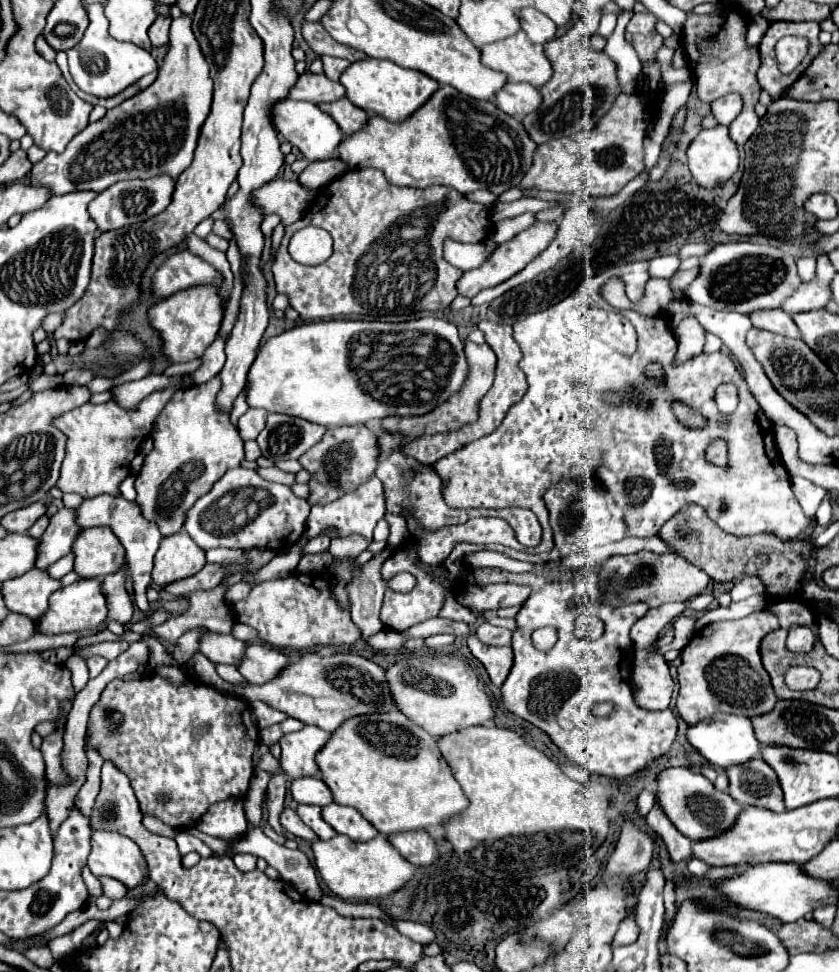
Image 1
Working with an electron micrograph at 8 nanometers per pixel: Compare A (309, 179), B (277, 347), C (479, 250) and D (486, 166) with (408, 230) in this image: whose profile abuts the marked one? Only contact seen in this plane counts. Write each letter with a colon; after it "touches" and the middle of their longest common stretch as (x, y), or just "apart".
A: touches (333, 180)
B: touches (310, 321)
C: touches (457, 242)
D: touches (406, 185)

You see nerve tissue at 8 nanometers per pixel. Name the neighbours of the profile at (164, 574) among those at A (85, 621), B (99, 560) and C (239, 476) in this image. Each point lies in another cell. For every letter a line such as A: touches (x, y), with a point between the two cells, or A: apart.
A: apart
B: apart
C: touches (193, 540)

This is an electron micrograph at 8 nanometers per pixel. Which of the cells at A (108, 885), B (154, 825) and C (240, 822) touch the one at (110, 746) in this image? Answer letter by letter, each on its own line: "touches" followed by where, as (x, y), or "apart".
A: apart
B: touches (160, 820)
C: touches (217, 802)

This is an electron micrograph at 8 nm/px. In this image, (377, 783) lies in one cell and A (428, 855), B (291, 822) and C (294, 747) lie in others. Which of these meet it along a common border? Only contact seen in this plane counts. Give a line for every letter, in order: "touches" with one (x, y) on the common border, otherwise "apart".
A: touches (407, 831)
B: apart
C: touches (318, 752)

